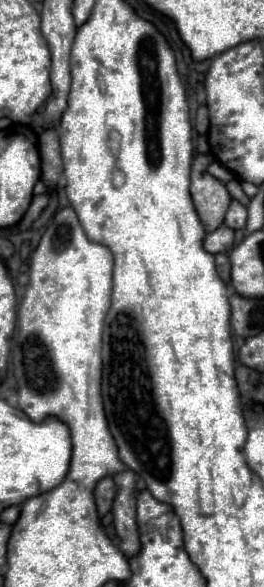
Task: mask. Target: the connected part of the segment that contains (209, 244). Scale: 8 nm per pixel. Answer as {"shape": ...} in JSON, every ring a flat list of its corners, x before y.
{"shape":[[226,225,218,227,214,233,208,233,204,239,204,249,212,255,216,253,226,253,232,249,234,243,234,231,226,229]]}

